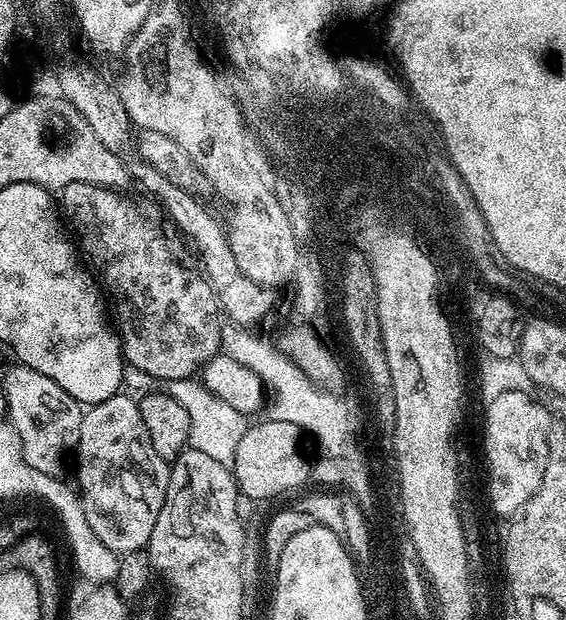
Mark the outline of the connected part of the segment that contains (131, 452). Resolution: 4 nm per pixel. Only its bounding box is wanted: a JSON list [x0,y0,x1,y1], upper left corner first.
[76,392,171,556]

